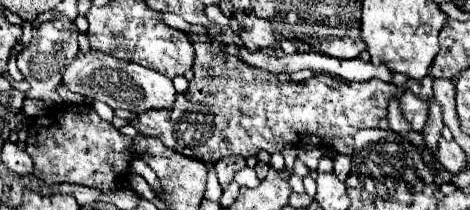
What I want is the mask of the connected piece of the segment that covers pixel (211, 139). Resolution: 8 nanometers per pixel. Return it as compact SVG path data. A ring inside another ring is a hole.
M186 31L186 37L194 45L194 79L188 83L188 91L176 95L172 109L150 109L148 113L138 113L130 125L138 133L156 137L164 145L172 145L178 153L204 163L216 163L226 155L242 155L248 159L256 157L260 149L276 153L288 143L296 147L324 145L342 155L350 155L354 133L358 129L376 129L386 117L390 99L404 93L404 89L380 79L354 83L324 73L300 83L280 81L264 69L240 63L234 55L224 51L214 53L208 35Z

